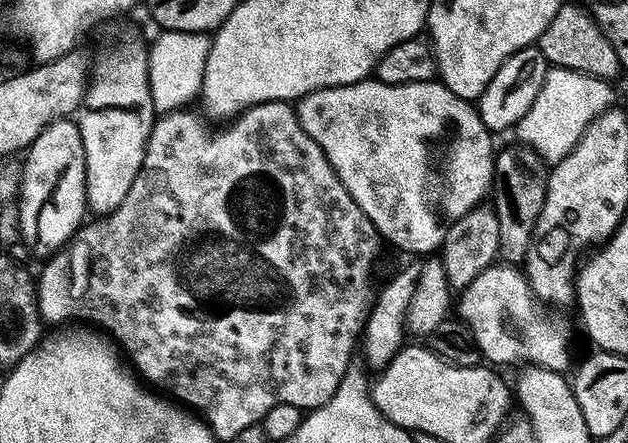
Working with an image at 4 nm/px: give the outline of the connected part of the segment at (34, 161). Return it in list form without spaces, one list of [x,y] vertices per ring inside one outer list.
[[[69,118],[58,119],[37,134],[30,143],[26,159],[21,160],[22,185],[16,200],[18,231],[31,256],[49,257],[69,243],[88,215],[84,141],[77,122]]]

